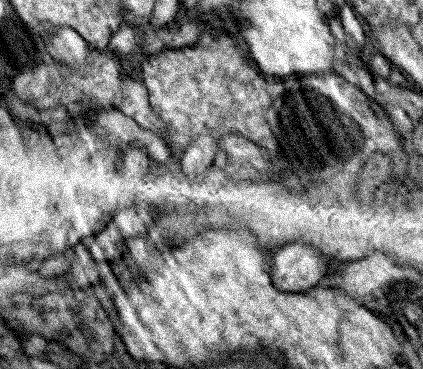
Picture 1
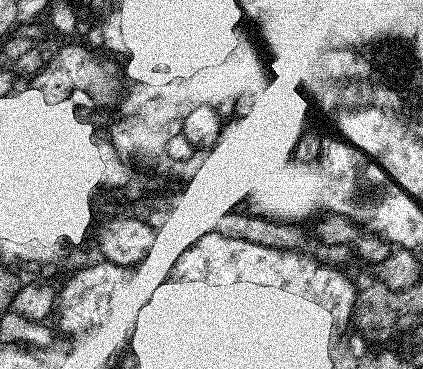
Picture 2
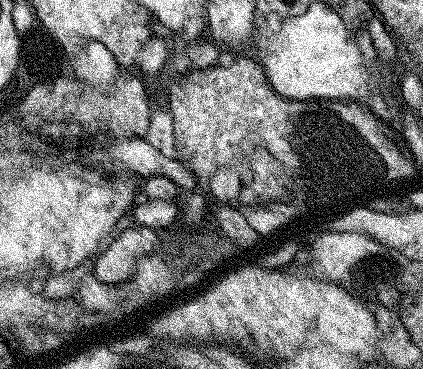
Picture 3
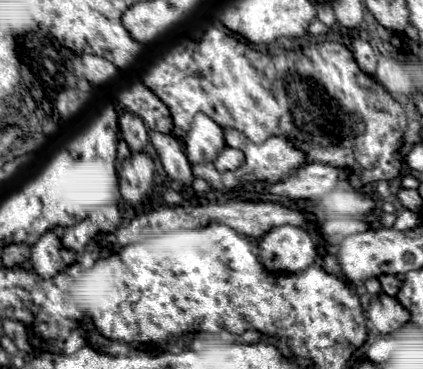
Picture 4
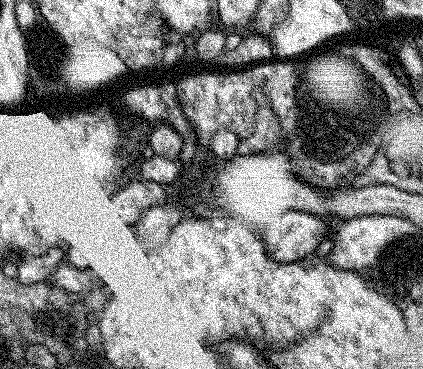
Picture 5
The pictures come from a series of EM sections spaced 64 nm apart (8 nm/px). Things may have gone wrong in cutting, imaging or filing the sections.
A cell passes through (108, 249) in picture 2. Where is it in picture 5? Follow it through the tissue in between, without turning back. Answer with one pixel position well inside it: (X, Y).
(291, 236)

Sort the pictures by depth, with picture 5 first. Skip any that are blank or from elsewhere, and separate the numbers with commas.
5, 3, 1, 4, 2

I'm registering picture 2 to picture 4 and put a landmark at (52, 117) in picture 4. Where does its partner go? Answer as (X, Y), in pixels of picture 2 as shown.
(412, 117)

